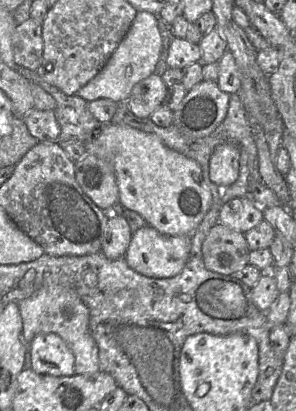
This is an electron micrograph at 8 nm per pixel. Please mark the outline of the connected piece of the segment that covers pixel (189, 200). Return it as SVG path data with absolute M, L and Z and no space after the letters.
M103 123L91 140L83 141L87 153L111 164L120 204L138 213L150 226L167 235L192 235L212 202L200 165L168 148L154 134L127 125Z

